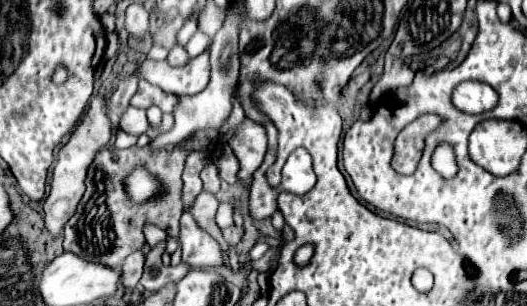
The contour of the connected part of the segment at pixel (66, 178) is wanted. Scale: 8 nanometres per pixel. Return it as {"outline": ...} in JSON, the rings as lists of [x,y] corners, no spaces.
{"outline":[[[95,96],[89,104],[89,110],[73,130],[71,138],[65,142],[65,146],[59,150],[59,158],[53,168],[53,180],[51,180],[51,192],[43,204],[45,210],[45,228],[51,234],[51,238],[57,238],[63,230],[63,224],[75,214],[75,208],[85,192],[85,172],[89,164],[93,162],[93,156],[99,148],[109,146],[113,140],[113,124],[109,120],[107,100],[103,96]]]}

